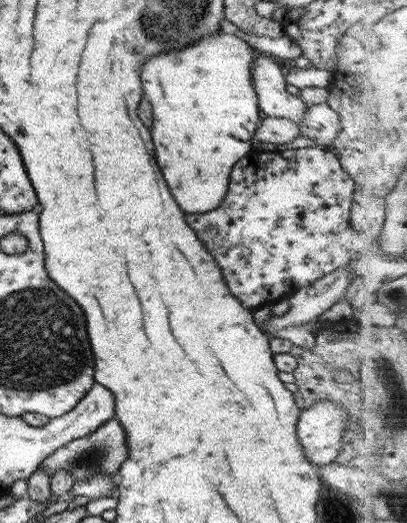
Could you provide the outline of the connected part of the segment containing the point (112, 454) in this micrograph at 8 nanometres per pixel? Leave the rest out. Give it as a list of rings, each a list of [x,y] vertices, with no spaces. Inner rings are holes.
[[[113,417],[104,422],[102,426],[95,428],[90,434],[71,440],[70,443],[54,450],[50,456],[39,464],[39,468],[43,468],[43,472],[50,477],[59,470],[67,470],[74,481],[92,478],[95,474],[116,476],[119,466],[126,461],[126,455],[128,455],[124,440],[124,429],[118,424],[118,420],[114,420]]]

